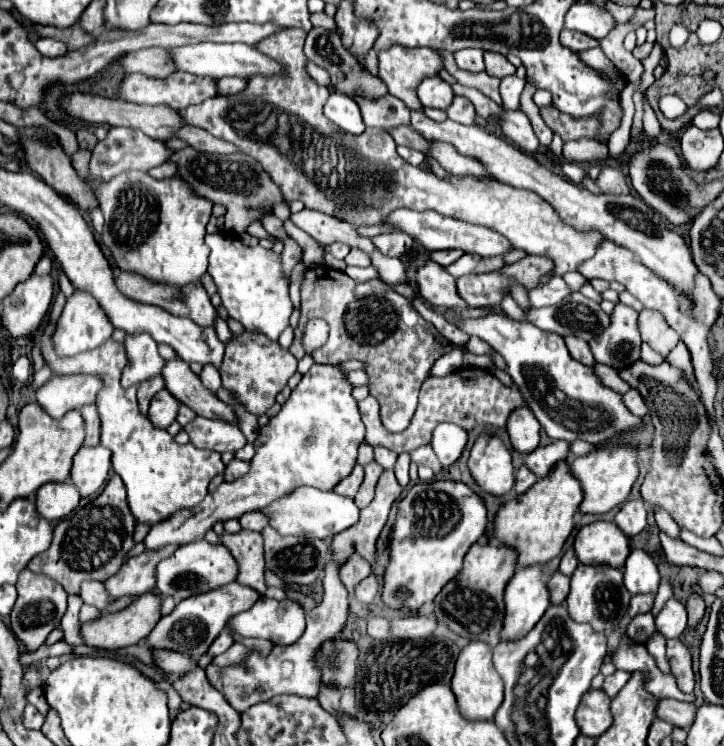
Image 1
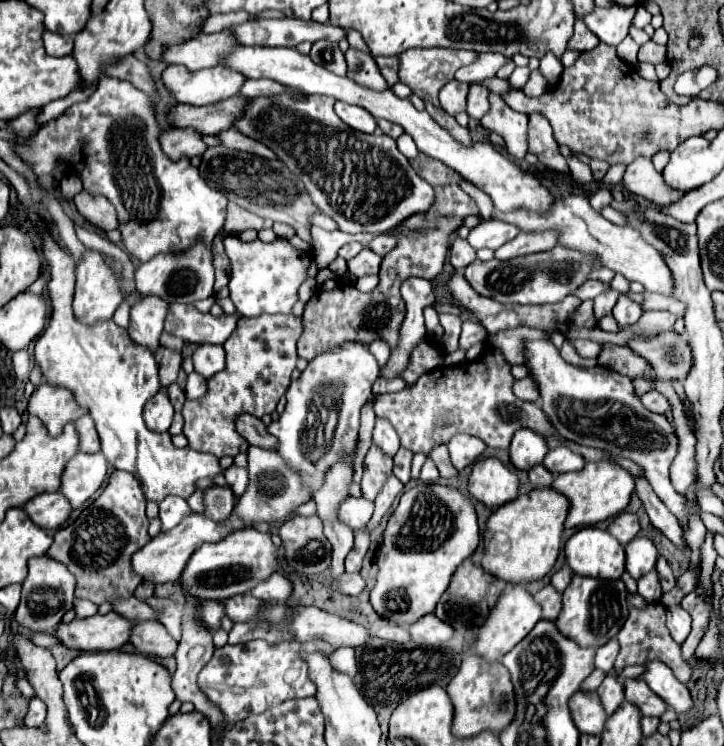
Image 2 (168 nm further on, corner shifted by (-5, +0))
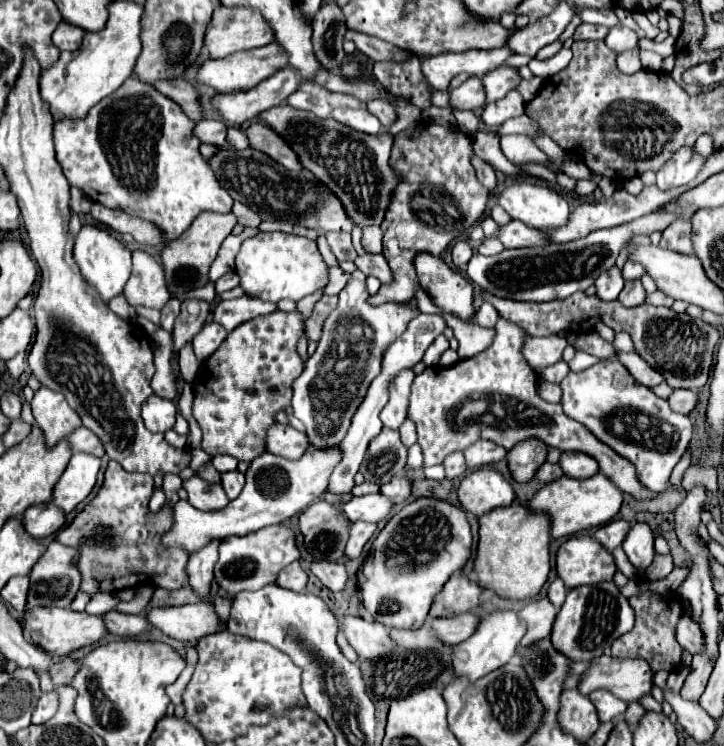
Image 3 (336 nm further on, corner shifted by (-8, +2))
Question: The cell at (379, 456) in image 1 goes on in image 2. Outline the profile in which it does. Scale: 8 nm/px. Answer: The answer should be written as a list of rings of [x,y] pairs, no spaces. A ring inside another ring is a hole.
[[[377,419],[377,425],[375,425],[375,431],[373,431],[373,441],[377,443],[377,447],[389,455],[389,457],[395,457],[397,449],[399,449],[399,435],[393,431],[391,423],[385,423],[383,419]]]

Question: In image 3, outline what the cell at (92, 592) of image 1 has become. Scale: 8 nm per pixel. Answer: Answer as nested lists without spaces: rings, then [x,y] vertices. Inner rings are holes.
[[[212,603],[148,609],[148,621],[166,635],[180,641],[198,641],[208,633],[226,629],[226,623],[220,621]]]

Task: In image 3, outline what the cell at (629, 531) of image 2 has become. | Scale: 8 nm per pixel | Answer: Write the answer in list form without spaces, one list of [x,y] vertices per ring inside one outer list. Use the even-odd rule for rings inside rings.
[[[614,519],[610,523],[606,523],[604,527],[600,527],[596,533],[594,533],[594,539],[600,541],[600,545],[608,551],[616,549],[622,545],[626,533],[630,529],[630,523],[628,521],[622,521],[622,519]]]

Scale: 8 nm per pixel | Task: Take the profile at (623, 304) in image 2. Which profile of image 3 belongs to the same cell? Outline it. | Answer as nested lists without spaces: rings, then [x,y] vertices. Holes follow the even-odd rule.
[[[636,279],[636,281],[626,281],[624,289],[620,291],[618,301],[626,307],[636,307],[636,305],[644,303],[644,297],[646,297],[646,291],[642,287],[642,281]]]

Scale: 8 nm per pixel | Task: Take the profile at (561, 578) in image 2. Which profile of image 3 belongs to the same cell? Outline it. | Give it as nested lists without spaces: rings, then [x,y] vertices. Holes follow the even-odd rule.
[[[556,579],[550,587],[548,587],[548,599],[552,601],[552,605],[556,609],[560,609],[564,605],[564,599],[566,599],[566,587],[560,579]]]

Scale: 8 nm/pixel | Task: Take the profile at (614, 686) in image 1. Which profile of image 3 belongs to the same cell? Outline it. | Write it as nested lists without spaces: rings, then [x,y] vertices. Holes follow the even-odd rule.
[[[598,689],[598,691],[590,693],[588,697],[590,697],[590,701],[594,703],[600,721],[612,721],[612,719],[620,717],[620,715],[626,711],[626,703],[620,701],[618,697],[614,697],[614,695],[608,693],[608,691]]]

